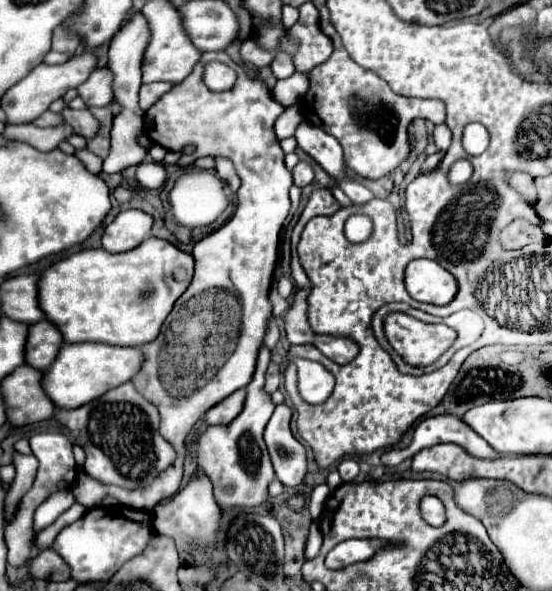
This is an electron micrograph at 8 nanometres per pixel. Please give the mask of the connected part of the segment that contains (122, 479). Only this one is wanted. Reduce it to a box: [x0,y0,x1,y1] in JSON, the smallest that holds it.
[54,383,176,489]

